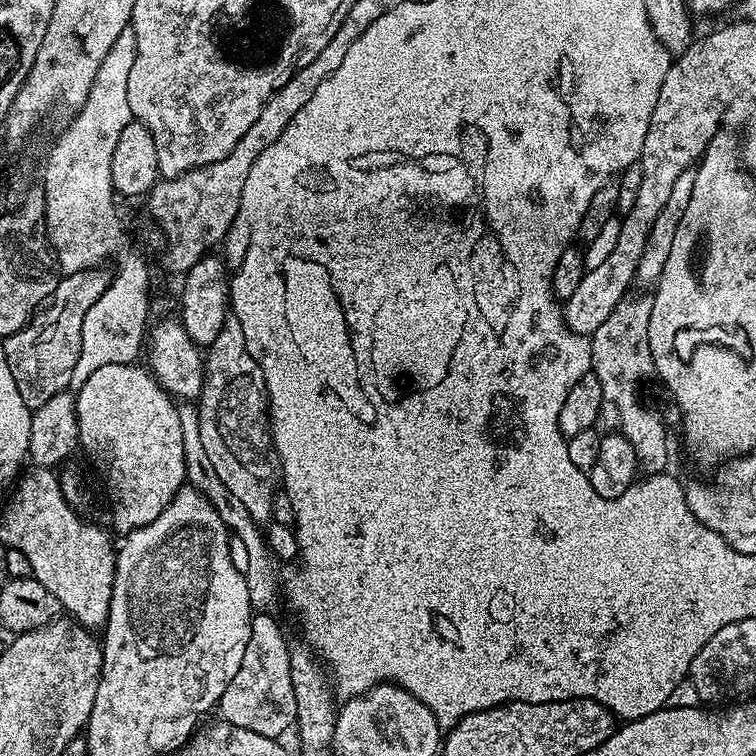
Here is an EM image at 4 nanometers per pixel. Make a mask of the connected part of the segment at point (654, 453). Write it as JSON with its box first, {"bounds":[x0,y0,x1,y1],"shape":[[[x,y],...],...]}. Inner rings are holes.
{"bounds":[590,294,668,478],"shape":[[[640,294],[644,296],[632,296],[620,300],[618,306],[614,306],[614,314],[610,314],[610,318],[606,318],[606,322],[602,322],[602,326],[598,326],[598,330],[594,330],[594,334],[590,337],[590,347],[592,350],[592,373],[598,378],[598,382],[602,382],[602,394],[604,395],[605,405],[610,406],[616,411],[616,420],[620,435],[626,438],[626,442],[630,442],[630,446],[634,446],[634,458],[636,459],[637,469],[645,477],[660,478],[665,475],[664,472],[668,468],[668,432],[664,429],[664,424],[640,401],[640,383],[649,375],[653,375],[652,351],[650,350],[650,310],[652,309],[652,296],[648,294]]]}

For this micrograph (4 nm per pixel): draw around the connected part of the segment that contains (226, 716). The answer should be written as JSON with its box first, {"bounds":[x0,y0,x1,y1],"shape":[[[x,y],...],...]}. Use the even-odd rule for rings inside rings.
{"bounds":[218,610,296,738],"shape":[[[264,610],[260,611],[253,615],[250,642],[246,642],[242,666],[238,666],[238,674],[234,674],[230,686],[226,686],[218,713],[225,724],[242,726],[242,730],[254,730],[254,734],[280,738],[287,728],[291,729],[296,723],[294,686],[290,682],[292,655],[289,644],[284,642],[279,622],[267,616]]]}

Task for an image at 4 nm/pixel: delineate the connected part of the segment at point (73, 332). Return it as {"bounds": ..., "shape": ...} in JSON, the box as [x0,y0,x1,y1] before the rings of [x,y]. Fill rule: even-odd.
{"bounds":[2,270,109,410],"shape":[[[104,270],[67,273],[57,282],[56,289],[52,291],[42,310],[37,311],[36,315],[24,325],[24,329],[21,332],[15,332],[13,336],[3,337],[2,350],[6,354],[10,374],[14,374],[18,394],[22,394],[22,402],[26,402],[28,408],[35,410],[47,404],[50,398],[54,398],[71,385],[74,365],[78,362],[82,350],[82,322],[86,322],[86,314],[90,306],[94,306],[94,302],[102,298],[109,283],[109,273],[104,273]]]}

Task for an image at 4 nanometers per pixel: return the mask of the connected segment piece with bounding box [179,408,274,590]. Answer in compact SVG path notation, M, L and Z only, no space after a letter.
M181 409L179 411L182 428L182 446L183 460L185 462L187 485L207 498L212 506L214 506L218 516L222 518L222 522L229 528L233 539L240 542L248 568L245 569L245 580L248 590L254 589L261 576L272 576L272 570L268 564L270 561L270 553L263 533L258 532L259 525L249 516L249 511L243 506L238 499L232 498L226 486L222 485L221 478L215 473L214 466L211 465L210 458L207 457L206 450L203 449L201 431L198 428L197 418L199 413L195 410Z

